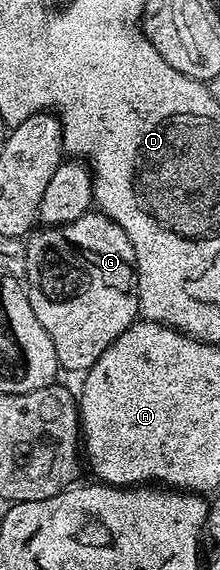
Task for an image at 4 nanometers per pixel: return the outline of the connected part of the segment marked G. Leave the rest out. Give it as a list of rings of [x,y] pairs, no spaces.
[[[88,212],[64,226],[32,229],[26,244],[25,289],[33,316],[49,332],[60,367],[86,372],[140,317],[133,244],[123,229],[101,212]]]

